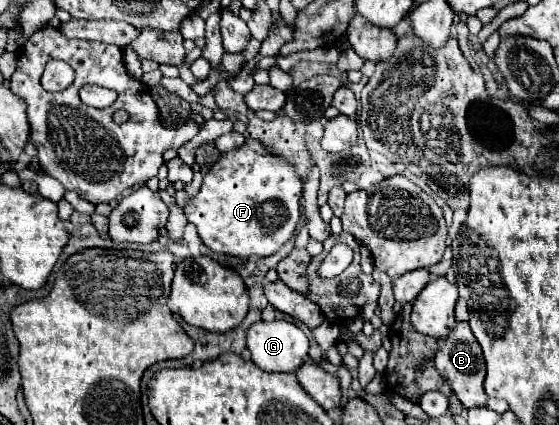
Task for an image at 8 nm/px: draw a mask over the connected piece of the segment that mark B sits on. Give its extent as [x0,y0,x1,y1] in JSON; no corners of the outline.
[432,324,488,408]

